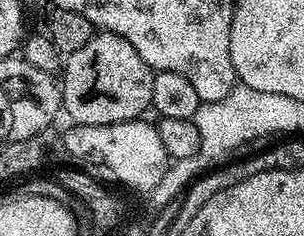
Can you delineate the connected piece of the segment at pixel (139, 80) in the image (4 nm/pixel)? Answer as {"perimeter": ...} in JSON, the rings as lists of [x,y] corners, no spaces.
{"perimeter":[[[96,32],[81,51],[66,54],[61,69],[61,109],[76,125],[112,125],[144,116],[151,109],[155,73],[121,35]]]}

